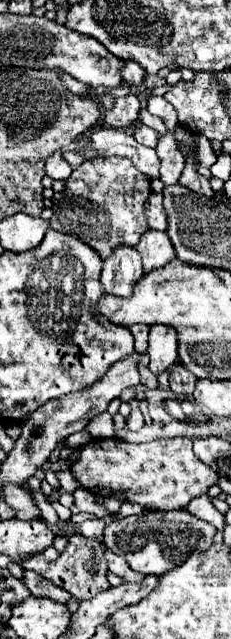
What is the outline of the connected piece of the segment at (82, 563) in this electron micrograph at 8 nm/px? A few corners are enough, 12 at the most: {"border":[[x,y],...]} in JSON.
{"border":[[74,532],[56,562],[42,554],[24,570],[78,602],[110,588],[104,544]]}

